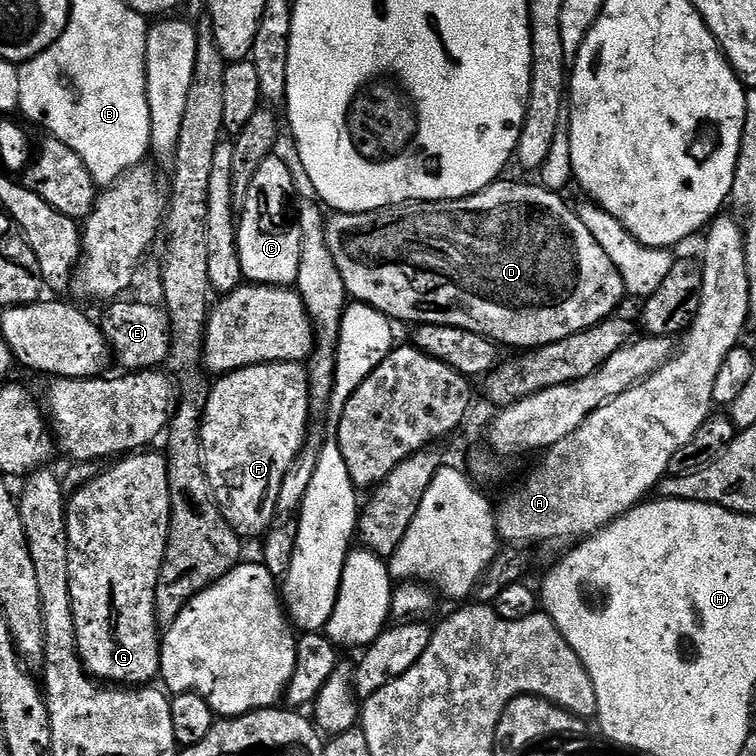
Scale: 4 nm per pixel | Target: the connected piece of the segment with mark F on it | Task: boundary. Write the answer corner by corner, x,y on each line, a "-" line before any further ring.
255,364
249,368
240,368
237,372
229,372
221,375
220,380
212,388
208,400
203,401
204,419
200,421
200,452
204,455
204,473
208,475
208,487
213,500
224,521
234,529
236,535
241,538
247,536
263,537
269,531
272,516
277,515
276,503
278,502
280,487
287,472
292,470
298,457
301,455
300,447
304,444
304,431
308,428
308,392
310,393
309,373
300,364

